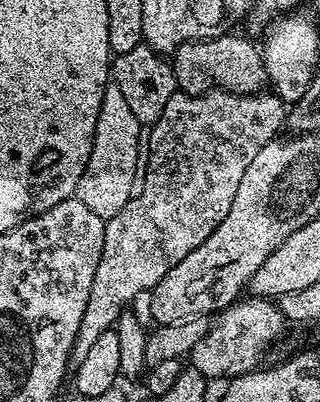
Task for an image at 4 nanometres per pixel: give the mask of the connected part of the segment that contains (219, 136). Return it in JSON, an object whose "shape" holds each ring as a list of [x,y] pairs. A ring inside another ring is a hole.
{"shape":[[[213,89],[211,93],[199,95],[177,91],[170,99],[170,103],[166,103],[166,111],[162,111],[160,120],[151,126],[149,151],[146,154],[148,162],[145,160],[142,165],[141,194],[137,197],[131,197],[113,218],[106,221],[104,242],[102,243],[102,259],[98,259],[98,271],[94,271],[94,283],[90,287],[90,299],[86,299],[86,311],[82,311],[82,323],[79,325],[78,335],[74,339],[70,358],[73,366],[82,363],[83,357],[90,351],[90,346],[98,340],[98,335],[102,335],[102,331],[115,326],[120,314],[131,306],[136,295],[142,295],[152,290],[158,283],[158,279],[162,279],[162,275],[166,275],[166,271],[170,271],[170,267],[174,267],[174,263],[182,263],[182,259],[186,259],[186,255],[190,255],[190,251],[194,251],[194,247],[201,245],[214,231],[214,227],[218,227],[218,223],[222,223],[222,219],[226,219],[226,215],[234,203],[234,195],[238,192],[238,183],[242,183],[242,174],[246,172],[246,167],[250,167],[254,155],[258,155],[258,151],[262,151],[262,147],[266,147],[266,143],[277,140],[279,133],[276,132],[284,125],[284,109],[286,109],[285,102],[268,91],[261,91],[257,94],[226,93],[222,89]]]}

